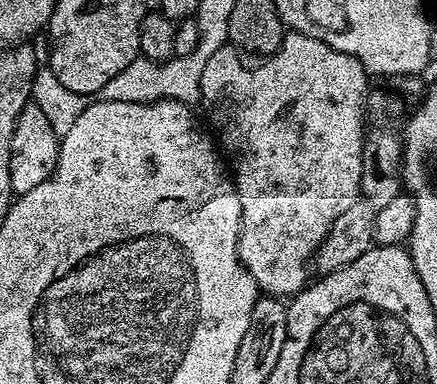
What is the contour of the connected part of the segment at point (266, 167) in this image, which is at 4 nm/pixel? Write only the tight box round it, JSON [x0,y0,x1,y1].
[199,31,370,299]

